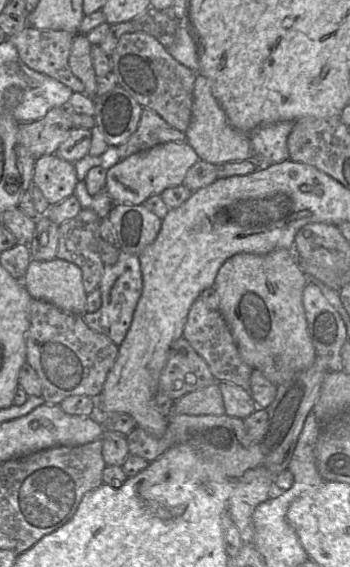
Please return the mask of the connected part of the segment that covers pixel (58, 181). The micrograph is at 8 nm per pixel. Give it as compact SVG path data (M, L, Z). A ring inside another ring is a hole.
M56 154L36 159L32 184L37 186L51 206L74 194L79 182L74 164Z

